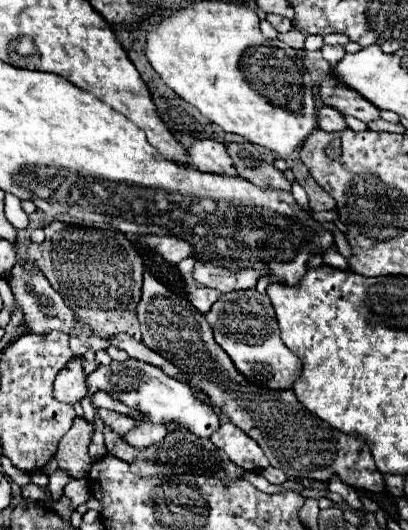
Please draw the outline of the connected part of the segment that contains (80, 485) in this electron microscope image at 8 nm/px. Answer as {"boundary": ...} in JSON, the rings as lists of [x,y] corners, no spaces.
{"boundary":[[[77,479],[77,481],[69,481],[67,487],[65,487],[65,495],[71,499],[71,503],[77,507],[77,505],[83,505],[87,503],[87,499],[91,497],[91,491],[89,491],[89,483],[85,479]]]}

